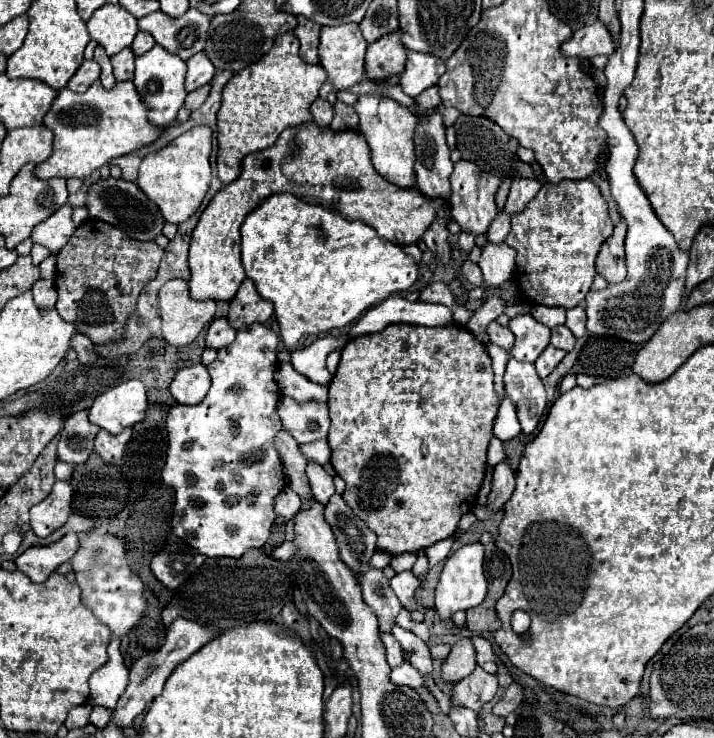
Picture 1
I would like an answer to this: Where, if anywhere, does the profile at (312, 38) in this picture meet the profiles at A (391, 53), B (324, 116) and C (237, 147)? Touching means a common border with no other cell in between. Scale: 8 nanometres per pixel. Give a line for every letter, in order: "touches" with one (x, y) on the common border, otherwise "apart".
A: apart
B: apart
C: touches (299, 52)

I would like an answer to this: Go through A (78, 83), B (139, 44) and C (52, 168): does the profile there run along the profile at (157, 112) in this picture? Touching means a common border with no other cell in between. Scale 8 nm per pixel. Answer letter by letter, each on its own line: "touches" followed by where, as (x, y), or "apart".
A: apart
B: touches (146, 51)
C: touches (144, 106)

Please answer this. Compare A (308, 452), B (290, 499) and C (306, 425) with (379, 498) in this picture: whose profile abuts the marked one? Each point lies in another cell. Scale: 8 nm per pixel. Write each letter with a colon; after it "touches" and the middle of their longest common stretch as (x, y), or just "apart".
A: touches (330, 449)
B: apart
C: touches (330, 419)

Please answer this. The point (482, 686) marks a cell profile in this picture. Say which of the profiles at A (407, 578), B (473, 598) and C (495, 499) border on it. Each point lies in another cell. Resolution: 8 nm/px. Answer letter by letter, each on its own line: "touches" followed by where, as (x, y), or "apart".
A: apart
B: apart
C: apart

